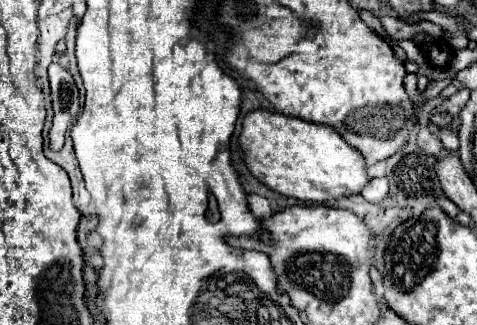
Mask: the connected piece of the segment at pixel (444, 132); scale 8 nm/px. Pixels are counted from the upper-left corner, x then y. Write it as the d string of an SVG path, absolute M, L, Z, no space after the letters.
M450 116L450 122L440 128L440 142L446 150L458 150L458 136L450 130L450 126L452 126L452 116Z

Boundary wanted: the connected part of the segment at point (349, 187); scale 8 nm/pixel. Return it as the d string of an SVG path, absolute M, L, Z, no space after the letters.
M258 108L244 116L238 140L242 160L254 178L274 192L302 202L322 204L340 196L358 194L370 180L360 152L350 148L336 130L322 124L310 124L300 118Z

